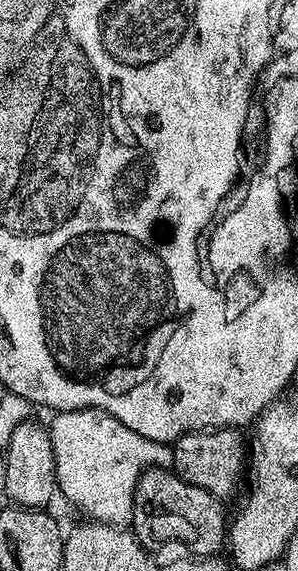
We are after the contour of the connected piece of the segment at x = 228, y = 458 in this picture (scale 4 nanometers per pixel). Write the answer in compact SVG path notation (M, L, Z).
M219 427L208 431L188 431L174 440L174 465L173 472L184 480L188 485L196 485L208 493L212 493L217 499L226 501L238 487L238 482L243 482L244 472L248 467L248 443L243 432L236 427Z

